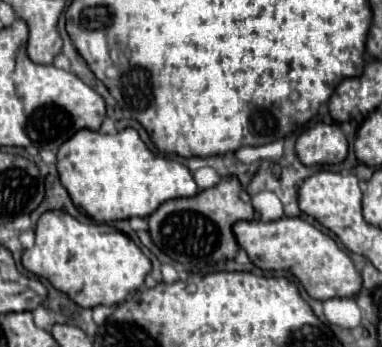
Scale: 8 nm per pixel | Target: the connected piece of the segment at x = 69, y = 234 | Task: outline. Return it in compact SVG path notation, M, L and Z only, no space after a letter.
M64 210L44 212L36 224L36 244L22 254L22 264L36 276L52 282L82 308L116 306L128 292L144 284L150 258L120 230L108 224L82 224Z

